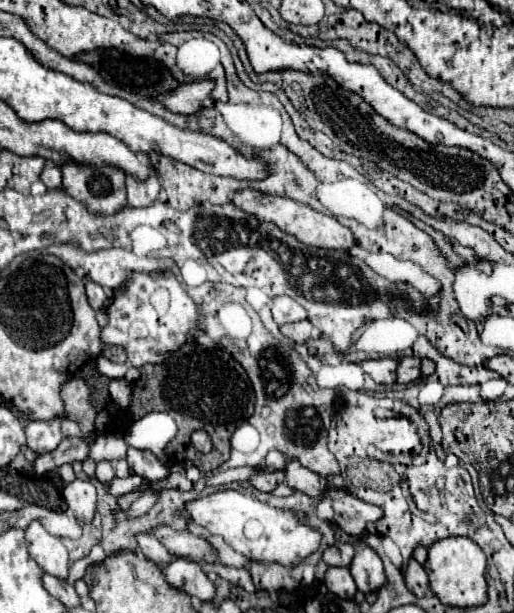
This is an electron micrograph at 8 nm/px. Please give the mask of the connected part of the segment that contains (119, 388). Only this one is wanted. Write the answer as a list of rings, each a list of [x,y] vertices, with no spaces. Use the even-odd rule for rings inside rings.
[[[115,379],[109,383],[111,401],[119,405],[119,409],[127,409],[131,405],[131,385],[125,379]]]

